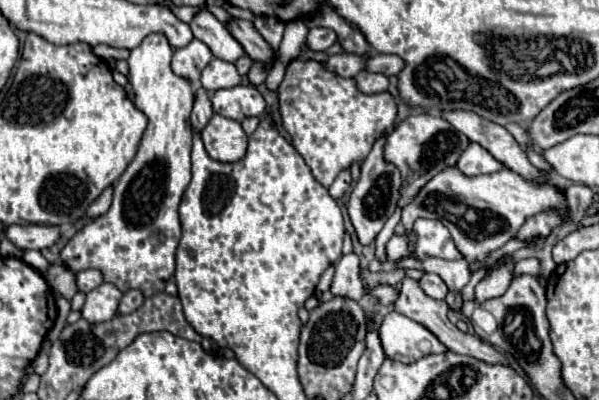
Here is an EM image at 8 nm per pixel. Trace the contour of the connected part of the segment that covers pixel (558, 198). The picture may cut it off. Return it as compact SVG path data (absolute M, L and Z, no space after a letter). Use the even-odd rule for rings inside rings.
M451 165L439 171L439 175L431 177L419 189L419 195L407 203L407 207L403 207L401 223L409 231L419 217L441 221L451 231L451 237L455 239L455 245L465 261L483 261L491 251L511 241L527 217L549 207L559 211L565 211L567 207L565 195L553 185L525 181L521 175L509 169L491 175L469 177L463 175L457 165Z

